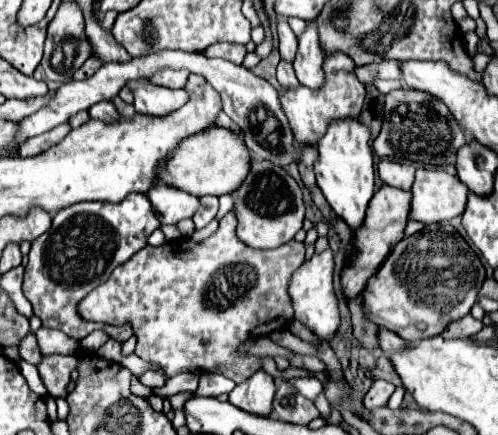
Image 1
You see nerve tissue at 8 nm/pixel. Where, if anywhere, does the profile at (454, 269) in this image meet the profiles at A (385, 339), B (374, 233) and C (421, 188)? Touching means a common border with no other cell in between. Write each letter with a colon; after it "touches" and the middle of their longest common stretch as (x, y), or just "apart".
A: touches (396, 332)
B: touches (381, 264)
C: touches (435, 222)

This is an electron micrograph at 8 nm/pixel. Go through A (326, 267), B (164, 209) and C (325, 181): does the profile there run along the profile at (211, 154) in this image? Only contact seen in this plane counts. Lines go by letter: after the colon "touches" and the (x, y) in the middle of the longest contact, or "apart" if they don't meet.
A: apart
B: touches (179, 189)
C: apart

